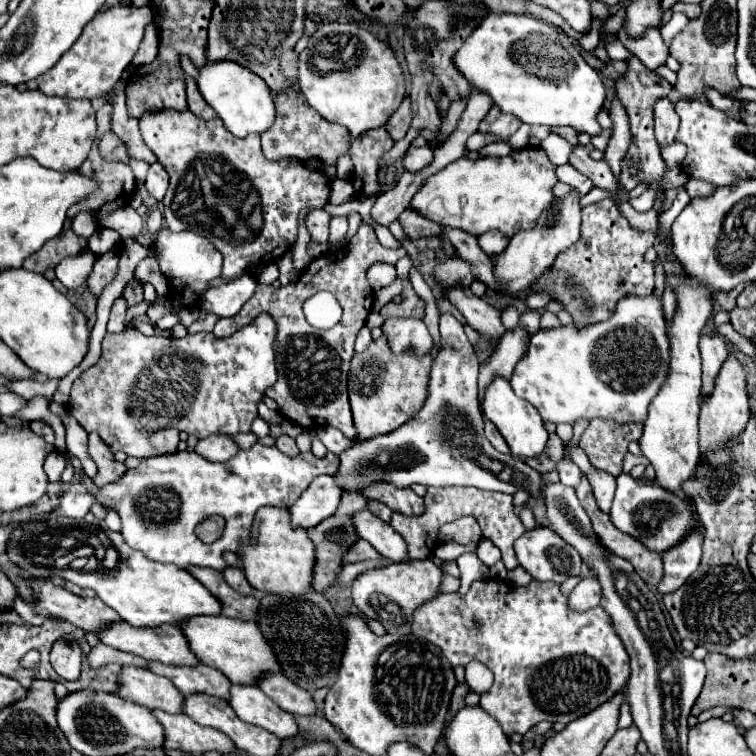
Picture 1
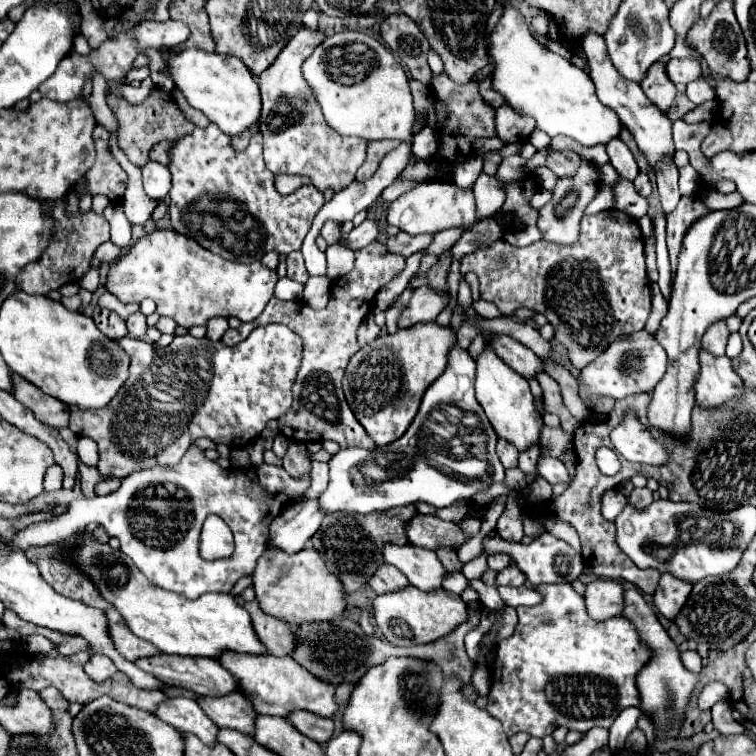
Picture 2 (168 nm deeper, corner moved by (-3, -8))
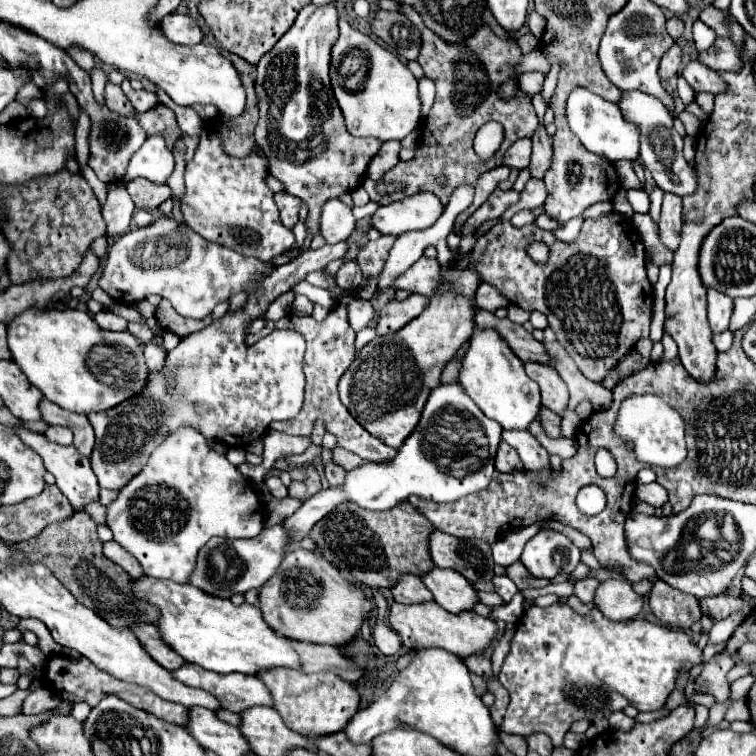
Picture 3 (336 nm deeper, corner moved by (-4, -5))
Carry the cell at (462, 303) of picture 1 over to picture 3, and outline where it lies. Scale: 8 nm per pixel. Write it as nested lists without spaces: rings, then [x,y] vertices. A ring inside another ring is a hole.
[[[528,362],[526,364],[526,374],[540,386],[540,396],[542,396],[542,406],[550,408],[556,414],[562,414],[568,406],[568,388],[556,368]]]

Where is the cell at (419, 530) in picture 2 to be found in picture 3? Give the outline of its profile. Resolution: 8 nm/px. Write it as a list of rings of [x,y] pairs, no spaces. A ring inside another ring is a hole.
[[[434,530],[430,538],[430,554],[438,568],[456,570],[470,582],[490,582],[494,578],[494,560],[490,544],[484,540],[472,542]]]

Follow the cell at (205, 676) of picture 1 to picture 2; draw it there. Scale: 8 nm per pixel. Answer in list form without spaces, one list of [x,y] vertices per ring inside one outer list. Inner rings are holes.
[[[233,691],[231,695],[221,697],[199,695],[197,703],[217,727],[231,727],[253,735],[253,719],[257,713],[243,693]]]

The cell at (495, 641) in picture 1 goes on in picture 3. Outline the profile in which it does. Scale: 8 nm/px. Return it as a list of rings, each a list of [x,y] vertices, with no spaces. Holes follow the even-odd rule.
[[[556,602],[548,608],[528,608],[510,646],[510,654],[498,674],[500,684],[510,694],[510,704],[500,730],[522,736],[544,732],[552,738],[554,746],[562,746],[564,734],[576,720],[586,718],[596,722],[600,718],[608,718],[616,710],[624,710],[628,704],[640,712],[664,708],[668,696],[676,688],[680,670],[690,672],[694,666],[704,662],[702,650],[684,630],[658,626],[648,620],[612,622],[596,606],[588,612],[588,616],[580,616],[564,602]]]

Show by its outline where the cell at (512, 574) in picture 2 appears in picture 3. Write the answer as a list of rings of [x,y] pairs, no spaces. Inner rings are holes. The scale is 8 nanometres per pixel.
[[[494,576],[494,586],[496,586],[496,592],[498,592],[498,596],[504,600],[504,602],[510,602],[512,600],[512,596],[518,592],[518,588],[516,588],[516,584],[508,578],[508,576]]]

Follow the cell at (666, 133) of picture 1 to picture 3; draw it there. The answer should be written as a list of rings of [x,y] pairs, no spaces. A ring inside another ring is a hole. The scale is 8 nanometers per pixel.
[[[664,194],[662,202],[662,216],[660,216],[660,242],[676,252],[680,244],[680,232],[682,232],[682,198],[676,194]]]

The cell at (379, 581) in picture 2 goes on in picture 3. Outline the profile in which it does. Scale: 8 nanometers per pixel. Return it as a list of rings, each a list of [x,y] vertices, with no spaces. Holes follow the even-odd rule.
[[[412,574],[400,576],[398,584],[392,588],[392,594],[394,594],[394,600],[400,604],[416,604],[416,602],[434,600],[432,592],[424,586],[424,582]]]

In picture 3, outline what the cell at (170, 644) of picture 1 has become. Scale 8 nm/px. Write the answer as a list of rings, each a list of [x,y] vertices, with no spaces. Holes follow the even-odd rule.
[[[184,664],[180,670],[172,672],[176,680],[180,680],[186,686],[202,688],[210,694],[214,694],[222,708],[230,712],[244,712],[244,708],[252,706],[274,706],[272,694],[266,688],[266,684],[256,676],[240,676],[240,674],[228,674],[220,676],[216,672],[208,672],[196,664]]]

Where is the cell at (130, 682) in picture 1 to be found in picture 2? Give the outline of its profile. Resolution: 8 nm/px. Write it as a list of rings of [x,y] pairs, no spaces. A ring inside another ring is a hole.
[[[167,697],[163,703],[159,703],[159,707],[155,709],[155,715],[161,721],[169,723],[171,727],[175,727],[179,731],[197,735],[205,745],[209,745],[209,743],[213,745],[215,743],[217,727],[203,713],[203,709],[197,705],[195,699]]]

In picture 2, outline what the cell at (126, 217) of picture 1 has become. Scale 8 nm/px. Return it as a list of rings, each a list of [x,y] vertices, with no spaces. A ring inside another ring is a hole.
[[[63,199],[55,201],[55,205],[53,205],[53,201],[49,201],[49,207],[55,207],[53,213],[51,213],[53,219],[55,219],[53,243],[51,243],[51,247],[45,249],[41,259],[37,259],[35,263],[29,263],[17,275],[17,287],[25,289],[27,293],[33,293],[33,295],[37,295],[37,293],[47,295],[49,291],[59,289],[65,283],[79,281],[87,273],[87,269],[91,265],[93,251],[101,243],[109,241],[109,221],[103,215],[95,215],[91,211],[87,215],[77,213],[75,217],[67,217],[65,215],[65,201]]]

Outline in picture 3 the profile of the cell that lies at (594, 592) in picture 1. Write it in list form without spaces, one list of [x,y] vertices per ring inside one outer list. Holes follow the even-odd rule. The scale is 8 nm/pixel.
[[[610,578],[598,586],[594,604],[610,620],[632,620],[642,610],[644,598],[632,590],[630,582]]]

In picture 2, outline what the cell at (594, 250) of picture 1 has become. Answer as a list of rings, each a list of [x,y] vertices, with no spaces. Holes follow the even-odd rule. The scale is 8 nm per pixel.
[[[613,209],[601,211],[597,215],[585,215],[581,223],[581,237],[575,245],[563,247],[537,241],[527,247],[513,247],[499,239],[489,247],[465,255],[461,259],[461,273],[467,271],[473,271],[479,277],[481,299],[495,303],[501,315],[509,317],[519,307],[543,313],[555,327],[555,339],[567,347],[575,369],[583,369],[587,363],[591,363],[615,337],[641,331],[651,312],[651,289],[645,273],[643,233],[635,219]]]

